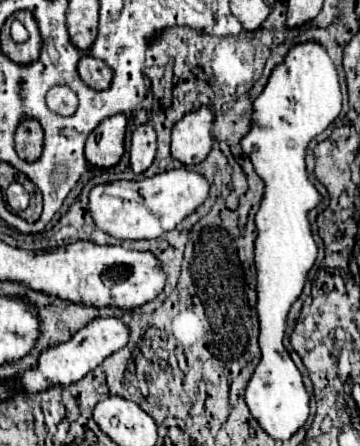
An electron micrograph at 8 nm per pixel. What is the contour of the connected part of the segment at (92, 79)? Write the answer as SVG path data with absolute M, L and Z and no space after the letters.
M90 55L80 57L78 75L88 87L92 87L96 91L104 91L112 83L112 69L102 59L96 59Z

